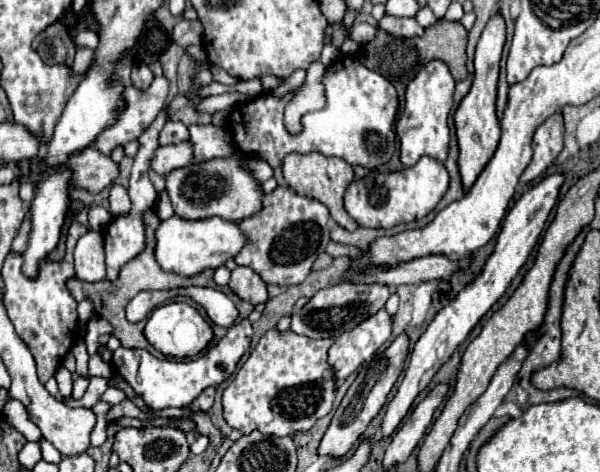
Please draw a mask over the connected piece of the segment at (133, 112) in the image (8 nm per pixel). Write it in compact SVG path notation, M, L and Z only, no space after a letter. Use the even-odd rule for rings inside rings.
M127 57L121 59L121 83L125 83L125 107L117 111L117 123L113 123L113 127L105 127L105 131L101 131L101 135L97 135L97 139L93 141L93 147L97 147L97 151L101 151L103 155L111 155L115 147L123 147L125 143L137 139L141 131L147 129L149 123L163 109L165 99L169 95L169 79L165 75L155 77L147 89L137 89L131 81L131 61Z

